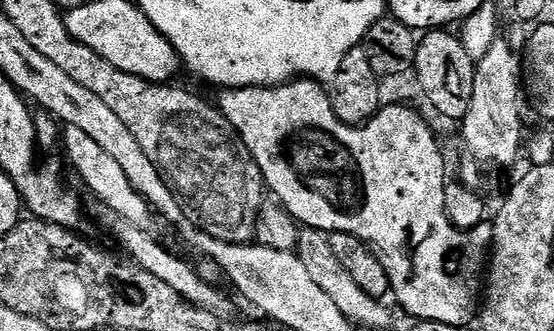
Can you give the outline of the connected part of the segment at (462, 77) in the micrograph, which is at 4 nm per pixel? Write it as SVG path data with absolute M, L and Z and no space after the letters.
M447 29L427 31L416 43L414 75L424 98L444 118L463 120L470 108L470 96L474 96L474 72L476 63L470 60L459 37Z

